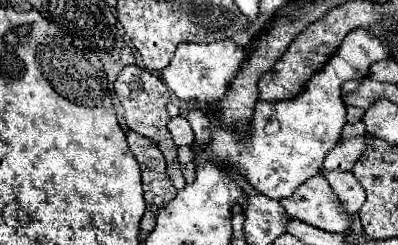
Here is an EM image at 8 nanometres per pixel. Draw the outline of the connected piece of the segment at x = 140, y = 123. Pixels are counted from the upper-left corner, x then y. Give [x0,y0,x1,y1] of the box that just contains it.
[114,65,186,189]

